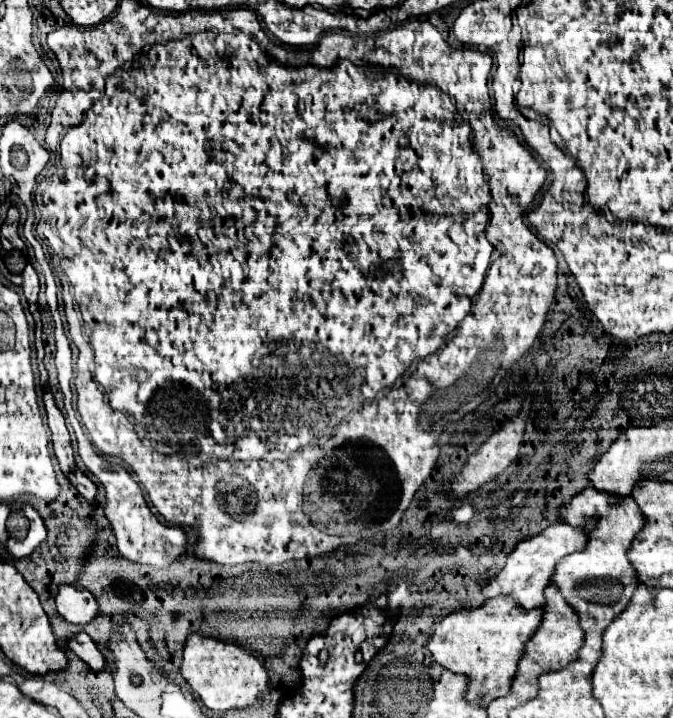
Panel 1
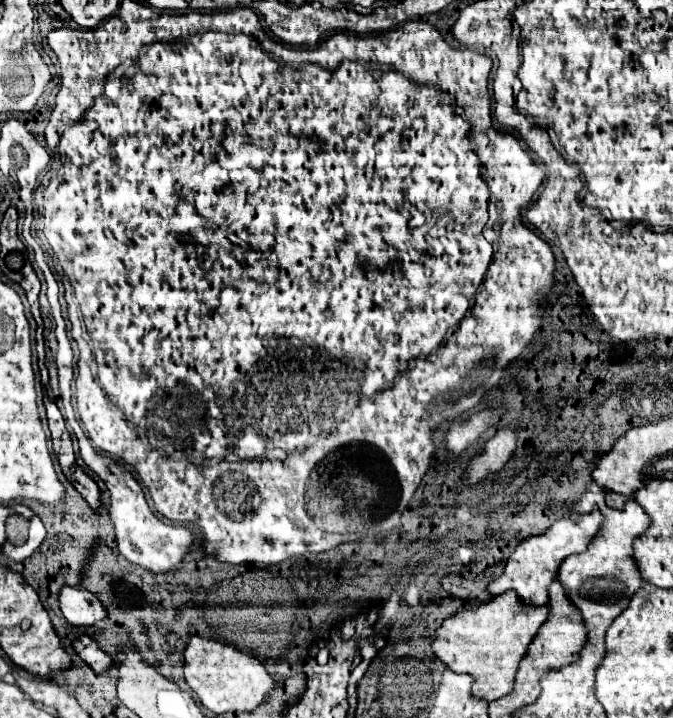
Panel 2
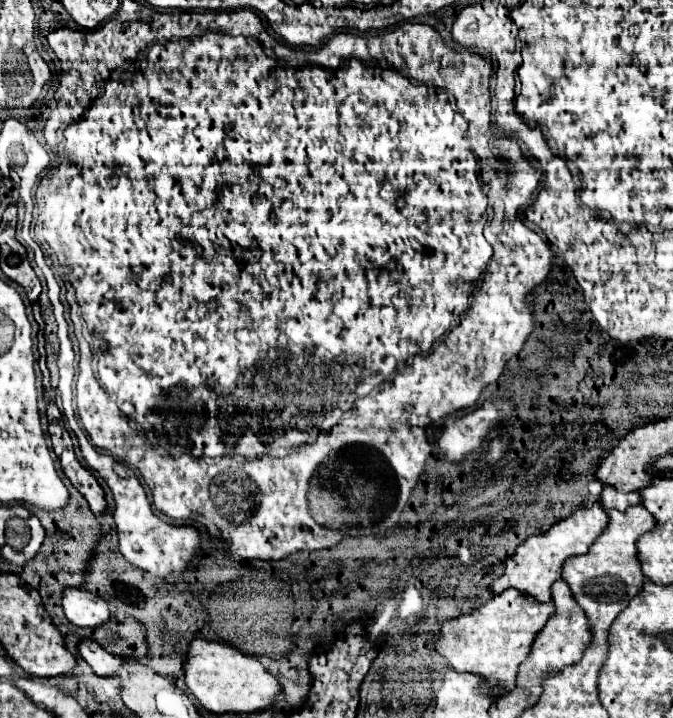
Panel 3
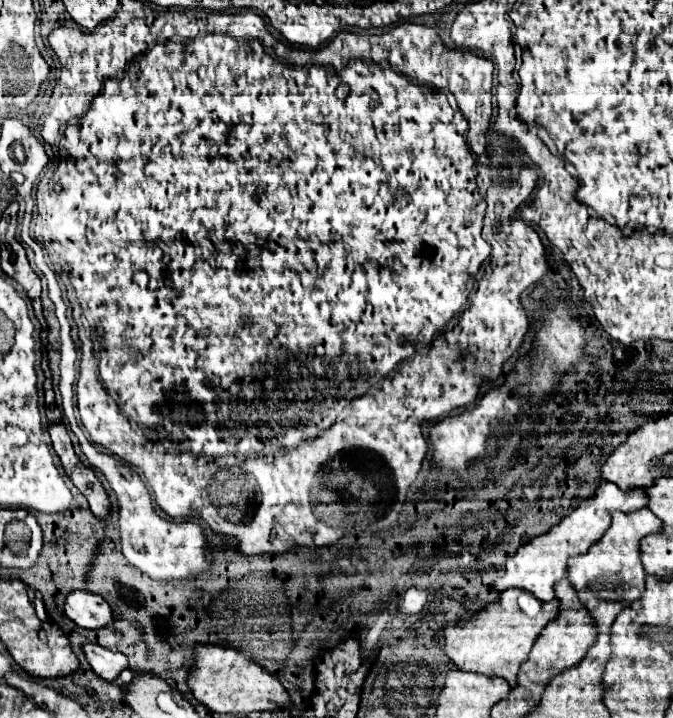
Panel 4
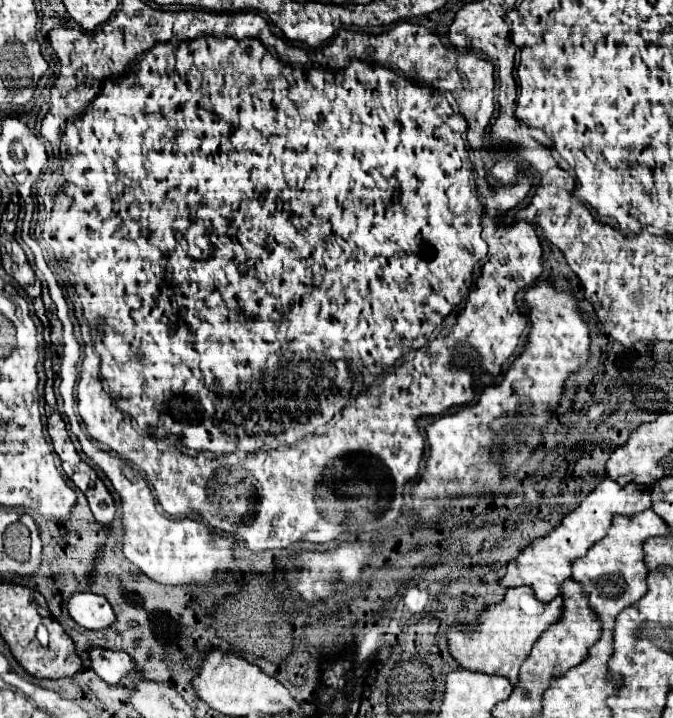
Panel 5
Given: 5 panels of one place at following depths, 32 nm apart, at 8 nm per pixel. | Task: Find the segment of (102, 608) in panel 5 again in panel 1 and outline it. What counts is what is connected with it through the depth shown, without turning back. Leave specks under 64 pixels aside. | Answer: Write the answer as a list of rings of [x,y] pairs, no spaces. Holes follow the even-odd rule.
[[[62,584],[56,592],[56,612],[72,624],[88,624],[98,618],[98,602],[96,598],[78,586]]]

